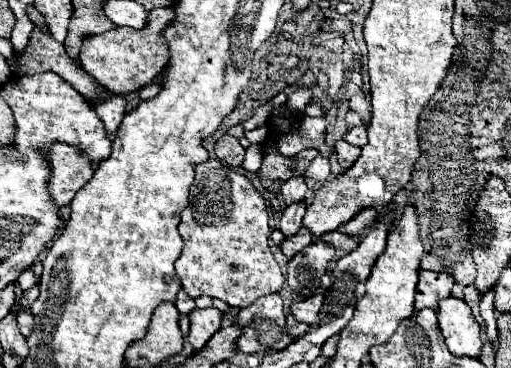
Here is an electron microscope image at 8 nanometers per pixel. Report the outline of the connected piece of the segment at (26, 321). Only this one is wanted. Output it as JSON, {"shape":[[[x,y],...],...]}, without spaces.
{"shape":[[[27,308],[27,310],[21,310],[21,314],[17,316],[17,324],[19,324],[21,334],[23,334],[23,336],[27,336],[27,334],[29,334],[29,330],[33,328],[33,314],[31,314],[31,310],[29,310],[29,308]]]}

